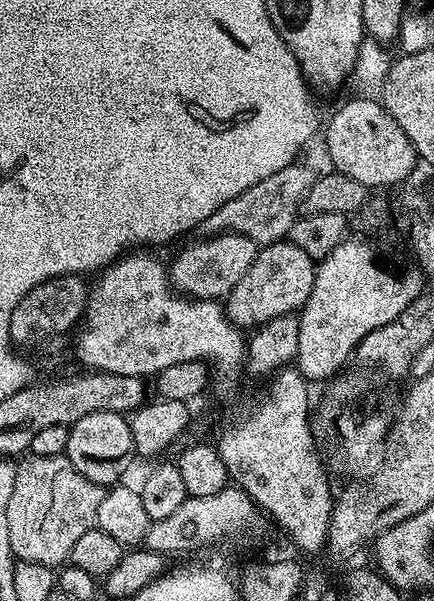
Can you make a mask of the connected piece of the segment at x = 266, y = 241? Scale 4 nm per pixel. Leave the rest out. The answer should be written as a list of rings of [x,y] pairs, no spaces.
[[[300,165],[282,168],[282,172],[274,172],[274,176],[266,176],[266,180],[254,184],[254,188],[246,188],[246,192],[234,196],[234,200],[226,200],[222,208],[218,208],[211,216],[206,216],[206,220],[200,223],[199,233],[204,236],[241,234],[254,240],[260,248],[285,241],[301,213],[306,192],[310,192],[314,181],[311,168]]]

